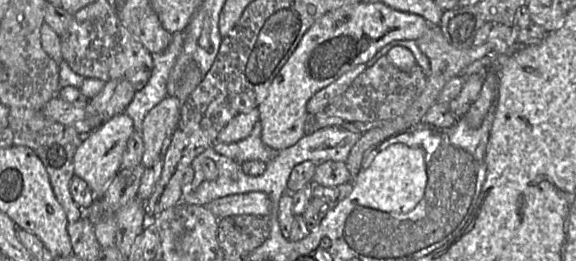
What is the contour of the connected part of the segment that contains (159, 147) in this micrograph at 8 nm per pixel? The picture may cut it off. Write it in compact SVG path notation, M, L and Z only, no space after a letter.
M167 96L145 116L142 122L145 149L141 159L145 169L152 168L160 155L164 155L178 126L182 105L177 97Z

